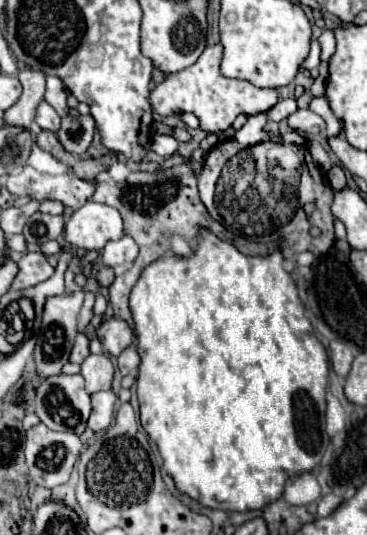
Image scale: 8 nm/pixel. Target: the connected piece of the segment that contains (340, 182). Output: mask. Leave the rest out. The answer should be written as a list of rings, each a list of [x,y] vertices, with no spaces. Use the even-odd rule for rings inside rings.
[[[332,167],[330,171],[328,171],[328,181],[330,181],[330,187],[334,189],[334,191],[342,191],[344,187],[346,187],[346,177],[344,177],[344,171],[342,171],[342,167]]]

